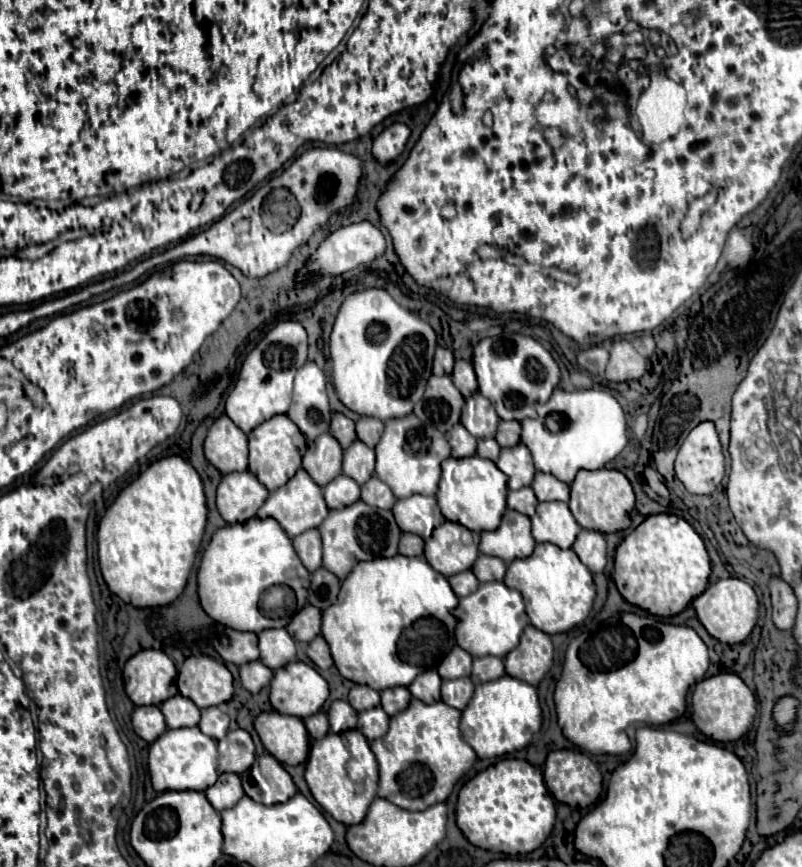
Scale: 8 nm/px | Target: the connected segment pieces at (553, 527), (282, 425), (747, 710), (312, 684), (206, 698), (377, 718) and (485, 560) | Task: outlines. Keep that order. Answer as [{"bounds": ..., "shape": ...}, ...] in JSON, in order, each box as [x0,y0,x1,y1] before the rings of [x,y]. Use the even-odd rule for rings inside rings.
[{"bounds":[531,502,581,548],"shape":[[[541,502],[531,520],[533,538],[537,542],[551,542],[559,548],[571,548],[581,532],[565,502]]]},{"bounds":[249,414,307,492],"shape":[[[285,414],[273,416],[271,420],[263,422],[259,428],[255,428],[249,434],[249,470],[269,492],[273,492],[275,488],[283,486],[301,468],[301,458],[305,448],[307,448],[305,436],[289,420],[289,416]]]},{"bounds":[692,674,757,742],"shape":[[[717,674],[701,680],[693,690],[692,721],[698,731],[715,742],[735,742],[751,726],[757,704],[749,686],[737,674]]]},{"bounds":[271,662,327,718],"shape":[[[291,662],[279,668],[271,680],[271,706],[287,716],[307,718],[321,710],[327,696],[327,682],[305,662]]]},{"bounds":[177,656,233,708],"shape":[[[189,656],[179,668],[177,688],[199,708],[209,708],[231,700],[233,678],[223,662],[209,656]]]},{"bounds":[357,708,389,742],"shape":[[[371,708],[365,712],[359,712],[359,724],[357,730],[365,734],[369,742],[383,738],[389,728],[389,716],[383,712],[383,708]]]},{"bounds":[473,556,505,582],"shape":[[[479,556],[477,562],[473,564],[473,572],[477,576],[479,582],[487,582],[487,580],[503,580],[505,576],[505,564],[495,558],[495,556]]]}]

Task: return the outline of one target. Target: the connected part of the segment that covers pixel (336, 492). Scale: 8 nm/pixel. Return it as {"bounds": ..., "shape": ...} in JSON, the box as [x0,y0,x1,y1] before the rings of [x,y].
{"bounds":[323,474,359,510],"shape":[[[341,474],[323,488],[323,496],[325,496],[327,508],[331,510],[345,508],[347,504],[353,504],[359,500],[359,484],[349,476]]]}

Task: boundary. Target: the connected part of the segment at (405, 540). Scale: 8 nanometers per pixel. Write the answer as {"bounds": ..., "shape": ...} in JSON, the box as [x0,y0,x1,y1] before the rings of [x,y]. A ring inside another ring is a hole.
{"bounds":[399,534,423,556],"shape":[[[401,534],[399,554],[403,554],[403,556],[423,556],[423,540],[415,534]]]}

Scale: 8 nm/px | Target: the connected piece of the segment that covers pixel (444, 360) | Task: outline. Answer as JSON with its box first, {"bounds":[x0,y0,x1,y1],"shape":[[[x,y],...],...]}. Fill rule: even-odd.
{"bounds":[433,348,453,376],"shape":[[[437,348],[435,352],[435,360],[433,360],[433,374],[443,376],[443,374],[451,374],[453,370],[453,352],[447,348]]]}

